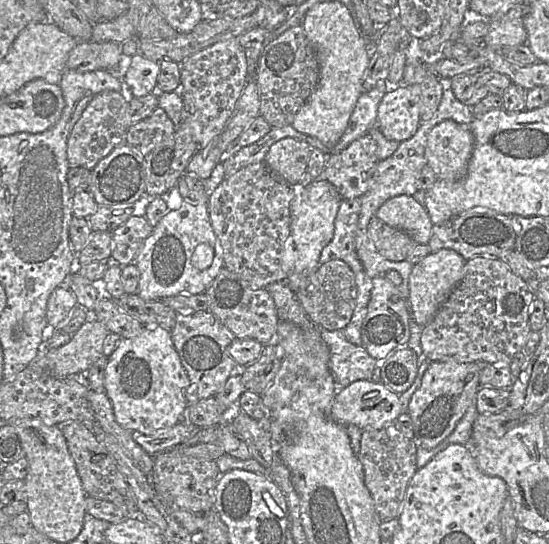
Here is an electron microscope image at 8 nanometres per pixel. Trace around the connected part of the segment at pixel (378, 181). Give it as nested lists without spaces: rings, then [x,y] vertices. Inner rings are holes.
[[[438,77],[442,85],[442,99],[434,116],[429,120],[420,123],[415,134],[407,140],[399,143],[396,151],[388,158],[380,160],[375,166],[375,173],[370,177],[370,188],[363,195],[353,199],[342,199],[335,218],[334,235],[332,240],[323,248],[319,265],[329,260],[343,260],[353,271],[357,287],[356,306],[348,325],[342,330],[344,337],[354,345],[362,345],[361,328],[368,312],[368,304],[373,288],[373,279],[384,275],[389,270],[397,271],[403,281],[398,286],[401,295],[409,298],[409,276],[413,264],[403,261],[390,261],[382,256],[375,248],[368,235],[370,220],[376,215],[377,210],[390,198],[398,195],[413,195],[421,189],[420,176],[423,167],[427,164],[425,158],[425,147],[429,132],[444,120],[453,120],[459,124],[469,125],[473,119],[471,107],[458,100],[452,90],[449,78]]]

